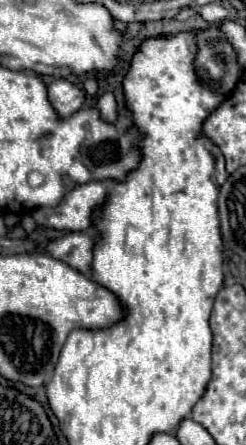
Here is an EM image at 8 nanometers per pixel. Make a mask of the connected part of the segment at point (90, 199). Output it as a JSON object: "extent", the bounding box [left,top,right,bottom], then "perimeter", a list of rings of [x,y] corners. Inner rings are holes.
{"extent":[32,182,106,230],"perimeter":[[[88,182],[70,190],[58,206],[32,212],[34,220],[42,226],[56,230],[86,230],[92,226],[92,210],[106,198],[106,188],[100,182]]]}

